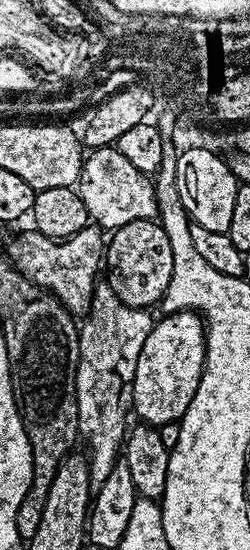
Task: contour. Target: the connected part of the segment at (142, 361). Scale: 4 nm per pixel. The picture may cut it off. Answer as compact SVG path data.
M173 311L163 318L161 323L160 320L153 322L150 337L146 337L146 345L142 345L142 357L138 357L132 390L132 411L135 418L159 428L179 421L186 409L190 409L190 401L194 401L194 393L198 393L198 381L204 372L206 357L206 324L195 311Z

